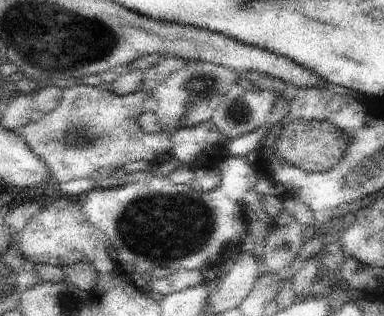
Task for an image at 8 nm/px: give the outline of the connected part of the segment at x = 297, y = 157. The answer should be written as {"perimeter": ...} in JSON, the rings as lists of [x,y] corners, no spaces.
{"perimeter":[[[293,118],[283,125],[281,138],[276,142],[274,156],[277,160],[286,160],[306,171],[331,170],[343,156],[349,137],[339,127],[329,121]]]}

